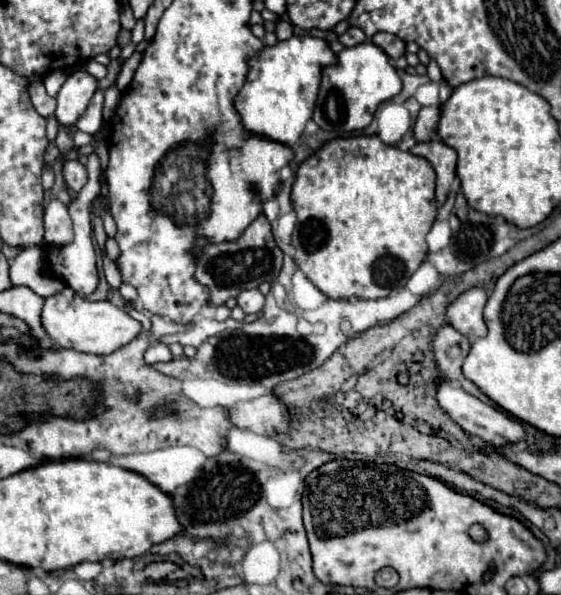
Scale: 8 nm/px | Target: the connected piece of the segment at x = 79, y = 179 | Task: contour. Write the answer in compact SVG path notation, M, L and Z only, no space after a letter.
M65 160L63 164L63 176L65 176L65 182L71 190L79 192L83 188L83 184L87 182L87 172L85 172L85 166L79 164L77 160Z

